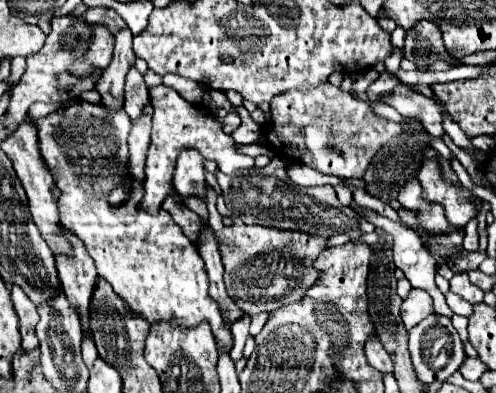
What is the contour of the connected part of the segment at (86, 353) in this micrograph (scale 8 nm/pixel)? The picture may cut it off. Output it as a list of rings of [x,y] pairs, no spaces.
[[[88,335],[88,339],[86,339],[86,341],[82,341],[82,359],[84,359],[84,363],[86,363],[86,367],[88,367],[88,369],[92,369],[94,361],[98,359],[96,345],[92,343],[92,337],[90,337],[90,335]]]

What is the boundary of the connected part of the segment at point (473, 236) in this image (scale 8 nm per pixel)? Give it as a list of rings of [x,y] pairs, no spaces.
[[[477,216],[470,220],[464,227],[465,236],[463,239],[463,249],[469,252],[475,252],[479,246],[479,236],[477,232]]]

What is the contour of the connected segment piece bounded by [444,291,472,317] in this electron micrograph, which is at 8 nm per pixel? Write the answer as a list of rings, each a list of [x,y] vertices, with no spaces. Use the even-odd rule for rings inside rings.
[[[448,291],[448,293],[444,295],[444,299],[446,299],[448,307],[450,307],[456,315],[464,315],[464,317],[470,317],[470,315],[472,315],[472,305],[470,305],[468,301],[464,301],[462,297],[458,297],[456,293]]]

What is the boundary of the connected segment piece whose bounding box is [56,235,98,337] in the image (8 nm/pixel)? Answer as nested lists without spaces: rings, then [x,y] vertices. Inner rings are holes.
[[[68,235],[68,241],[72,243],[76,251],[76,259],[68,263],[68,259],[56,257],[56,267],[60,271],[60,281],[64,287],[64,293],[70,301],[70,305],[76,309],[76,313],[82,319],[82,335],[86,337],[90,333],[88,327],[88,309],[92,301],[92,293],[98,285],[98,275],[92,259],[88,259],[88,253],[84,247],[80,247],[80,241],[74,235]]]

